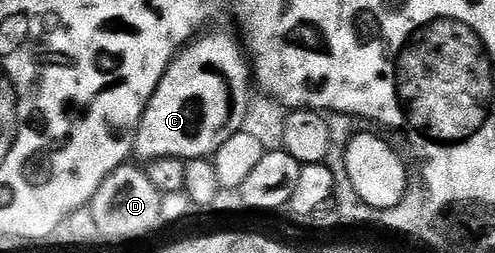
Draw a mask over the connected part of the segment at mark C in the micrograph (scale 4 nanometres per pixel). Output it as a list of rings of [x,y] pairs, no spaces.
[[[208,33],[190,41],[173,58],[159,87],[151,95],[137,125],[137,132],[133,134],[133,148],[136,156],[142,157],[142,162],[158,161],[164,157],[177,157],[184,162],[209,159],[223,147],[227,139],[243,129],[251,100],[251,62],[236,36]]]

